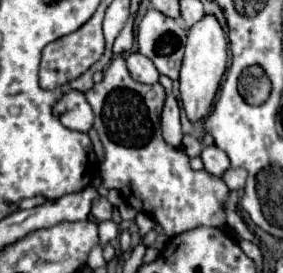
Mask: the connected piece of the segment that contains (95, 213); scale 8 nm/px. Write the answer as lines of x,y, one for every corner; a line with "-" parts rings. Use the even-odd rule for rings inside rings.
98,197
92,201
92,217
96,221
110,221
112,219
112,205
108,203
108,199
104,197

